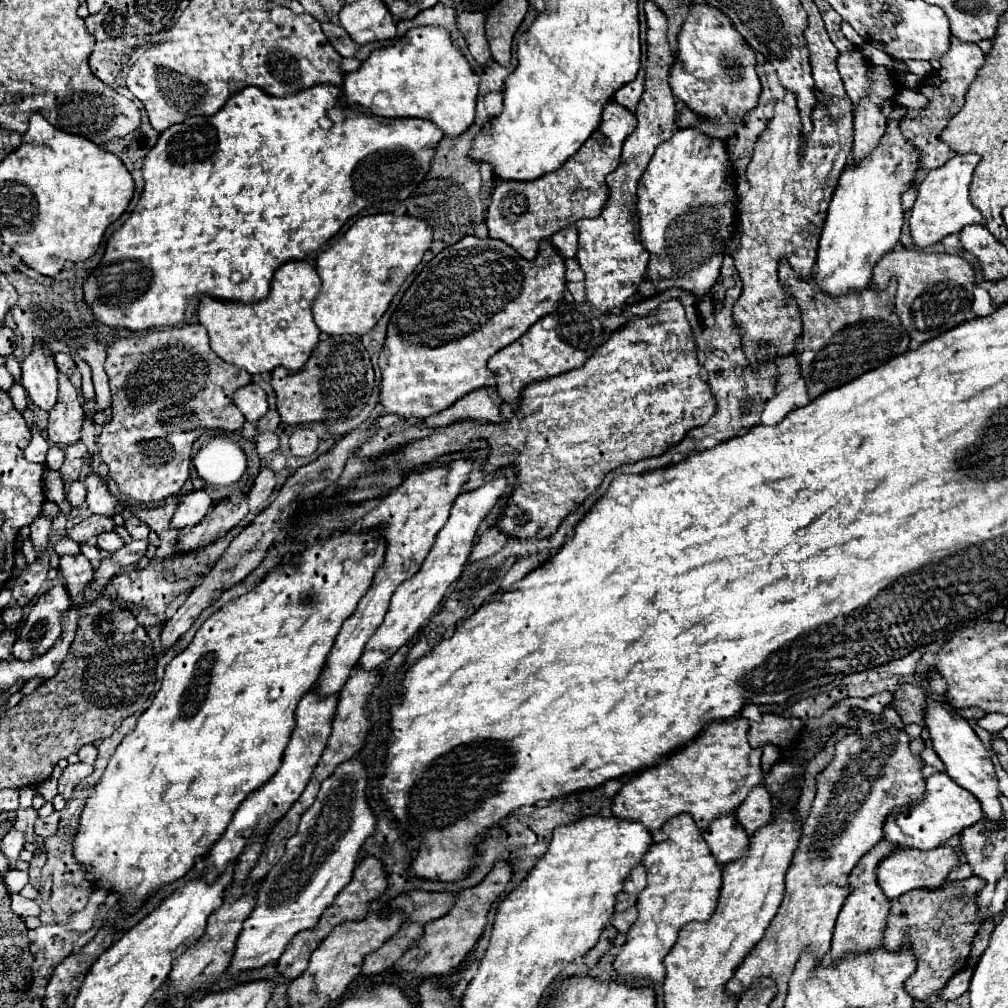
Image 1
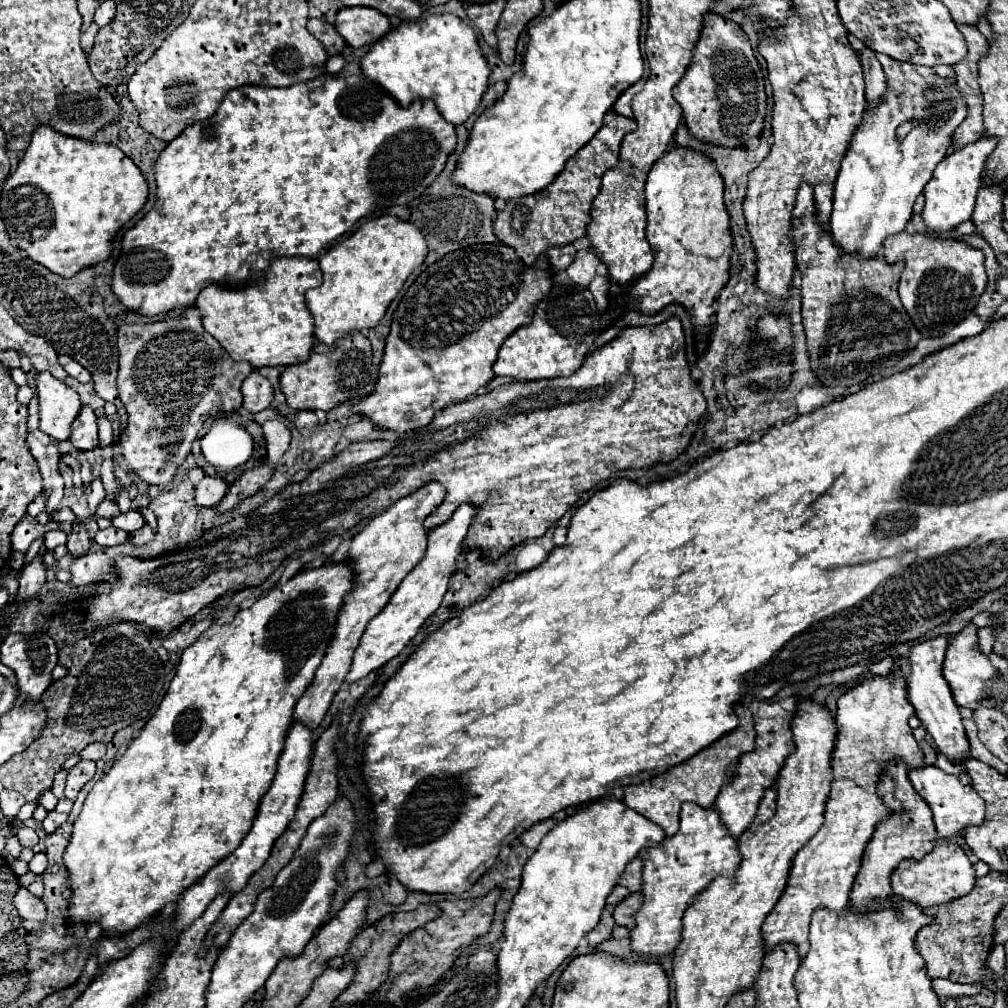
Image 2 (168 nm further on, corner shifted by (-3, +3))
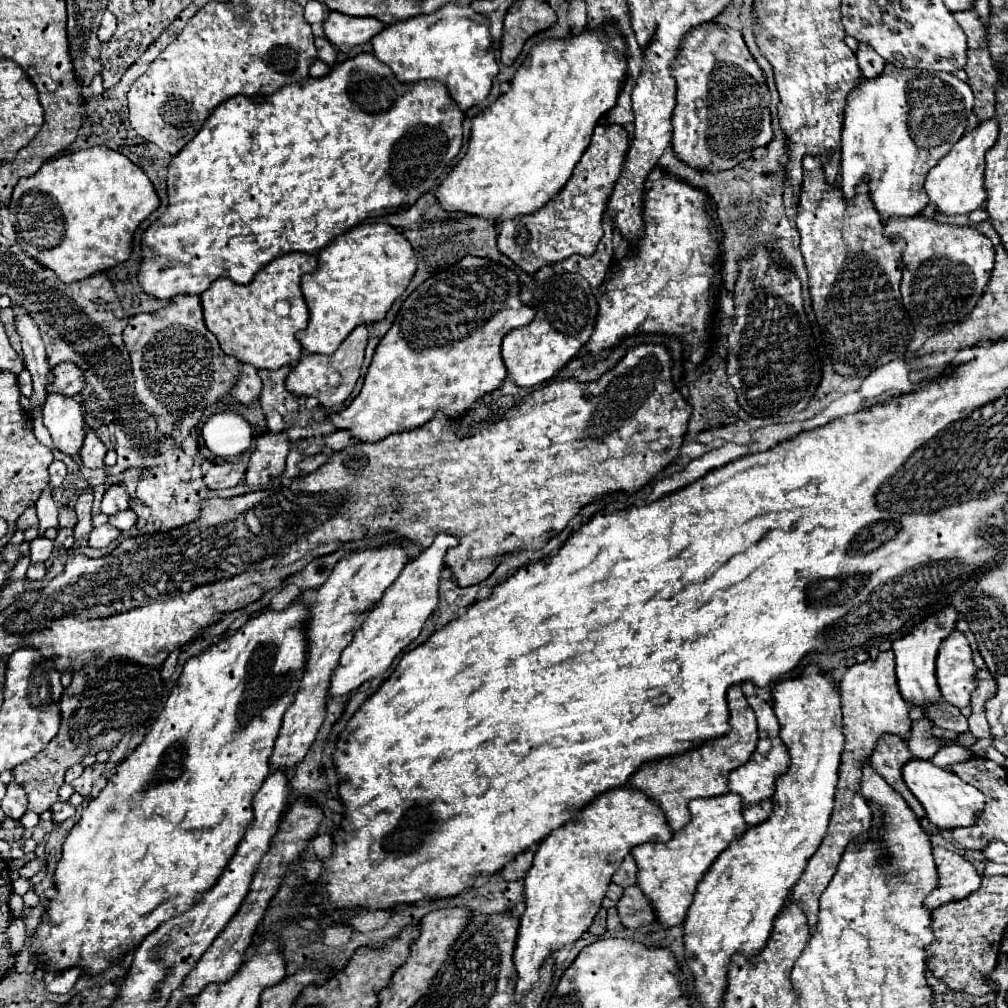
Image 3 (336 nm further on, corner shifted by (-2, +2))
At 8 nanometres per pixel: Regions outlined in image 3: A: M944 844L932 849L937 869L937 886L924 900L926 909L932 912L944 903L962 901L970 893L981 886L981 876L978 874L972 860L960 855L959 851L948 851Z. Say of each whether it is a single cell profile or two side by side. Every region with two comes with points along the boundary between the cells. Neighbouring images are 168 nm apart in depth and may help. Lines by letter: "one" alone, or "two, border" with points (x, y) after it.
A: one

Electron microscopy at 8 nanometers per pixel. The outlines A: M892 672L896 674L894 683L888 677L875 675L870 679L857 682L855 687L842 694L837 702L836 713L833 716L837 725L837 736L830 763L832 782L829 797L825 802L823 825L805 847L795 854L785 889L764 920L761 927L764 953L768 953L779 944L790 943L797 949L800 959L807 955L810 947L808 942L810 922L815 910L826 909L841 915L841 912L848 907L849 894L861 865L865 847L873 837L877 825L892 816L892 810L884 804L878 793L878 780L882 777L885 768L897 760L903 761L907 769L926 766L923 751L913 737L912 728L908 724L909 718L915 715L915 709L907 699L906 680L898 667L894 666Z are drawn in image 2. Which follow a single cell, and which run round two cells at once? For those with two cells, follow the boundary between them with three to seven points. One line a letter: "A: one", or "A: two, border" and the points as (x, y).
A: one

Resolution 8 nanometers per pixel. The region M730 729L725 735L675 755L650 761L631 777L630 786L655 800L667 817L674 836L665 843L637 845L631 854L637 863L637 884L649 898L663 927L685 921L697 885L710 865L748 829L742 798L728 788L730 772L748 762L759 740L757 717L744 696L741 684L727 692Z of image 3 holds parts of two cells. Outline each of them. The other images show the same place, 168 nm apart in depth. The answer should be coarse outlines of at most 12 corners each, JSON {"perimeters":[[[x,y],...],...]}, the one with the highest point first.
{"perimeters":[[[741,684],[727,693],[730,729],[650,761],[631,788],[657,802],[674,832],[690,801],[730,792],[730,772],[759,740]],[[742,798],[694,799],[670,841],[631,850],[663,927],[749,827]]]}

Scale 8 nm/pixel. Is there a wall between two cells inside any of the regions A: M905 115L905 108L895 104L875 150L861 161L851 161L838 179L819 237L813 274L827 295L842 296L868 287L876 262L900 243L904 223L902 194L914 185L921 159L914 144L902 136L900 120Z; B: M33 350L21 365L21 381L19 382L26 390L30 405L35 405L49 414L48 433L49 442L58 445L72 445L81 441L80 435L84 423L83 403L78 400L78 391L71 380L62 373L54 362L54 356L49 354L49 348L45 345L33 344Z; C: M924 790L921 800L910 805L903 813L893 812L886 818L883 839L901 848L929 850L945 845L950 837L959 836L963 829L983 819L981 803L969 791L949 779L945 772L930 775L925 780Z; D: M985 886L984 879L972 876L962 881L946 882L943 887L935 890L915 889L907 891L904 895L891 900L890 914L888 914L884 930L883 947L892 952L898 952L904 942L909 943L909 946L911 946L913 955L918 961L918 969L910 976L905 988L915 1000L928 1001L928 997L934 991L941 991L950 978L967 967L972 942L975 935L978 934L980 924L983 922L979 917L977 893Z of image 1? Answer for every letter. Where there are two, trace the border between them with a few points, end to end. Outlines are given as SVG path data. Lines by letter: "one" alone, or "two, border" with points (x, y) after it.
A: one
B: two, border (59, 373), (57, 375), (57, 401), (50, 414)
C: one
D: one

